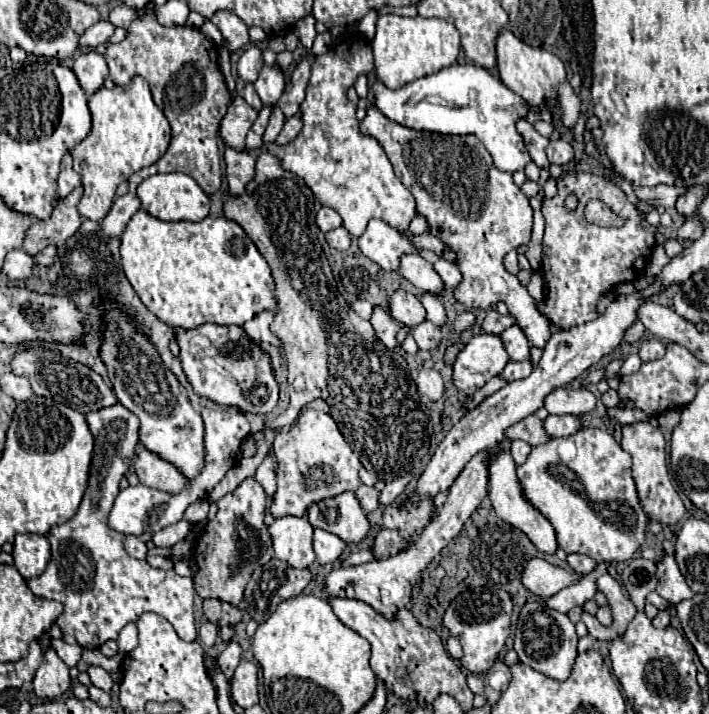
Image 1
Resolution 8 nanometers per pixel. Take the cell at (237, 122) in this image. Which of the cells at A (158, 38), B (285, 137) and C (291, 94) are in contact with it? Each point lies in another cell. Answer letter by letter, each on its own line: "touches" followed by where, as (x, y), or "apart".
A: touches (223, 116)
B: apart
C: apart

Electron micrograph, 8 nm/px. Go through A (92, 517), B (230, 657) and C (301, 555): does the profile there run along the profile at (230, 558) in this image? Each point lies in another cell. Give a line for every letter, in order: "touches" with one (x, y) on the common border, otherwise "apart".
A: touches (193, 584)
B: apart
C: touches (271, 541)

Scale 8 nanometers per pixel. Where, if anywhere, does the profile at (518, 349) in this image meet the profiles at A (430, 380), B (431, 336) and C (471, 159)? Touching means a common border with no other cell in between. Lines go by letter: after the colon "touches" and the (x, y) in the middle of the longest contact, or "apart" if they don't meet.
A: apart
B: apart
C: touches (524, 333)

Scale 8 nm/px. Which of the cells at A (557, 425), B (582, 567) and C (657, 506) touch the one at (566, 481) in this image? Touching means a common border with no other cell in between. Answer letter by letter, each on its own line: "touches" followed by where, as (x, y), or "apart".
A: touches (567, 435)
B: touches (584, 554)
C: touches (634, 481)

